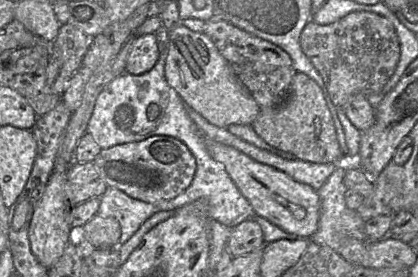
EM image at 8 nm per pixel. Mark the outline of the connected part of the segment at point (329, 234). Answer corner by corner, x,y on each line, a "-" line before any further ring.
336,166
326,182
317,190
320,198
320,217
316,232
309,238
310,241
322,246
330,247
338,251
346,237
354,237
358,240
366,240
364,234
365,220
356,210
349,209
345,202
347,187
344,184
346,168

